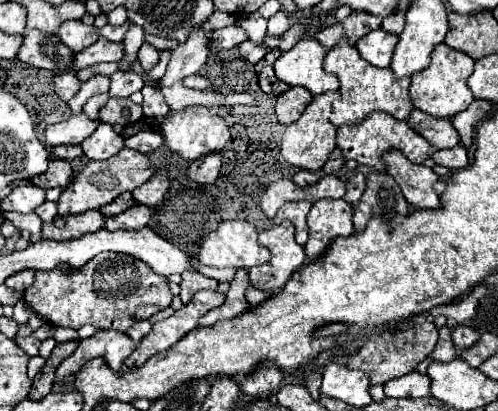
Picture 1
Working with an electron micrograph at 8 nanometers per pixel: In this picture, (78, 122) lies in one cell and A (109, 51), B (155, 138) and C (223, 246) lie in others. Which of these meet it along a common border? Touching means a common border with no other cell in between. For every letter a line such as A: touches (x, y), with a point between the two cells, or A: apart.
A: apart
B: apart
C: apart

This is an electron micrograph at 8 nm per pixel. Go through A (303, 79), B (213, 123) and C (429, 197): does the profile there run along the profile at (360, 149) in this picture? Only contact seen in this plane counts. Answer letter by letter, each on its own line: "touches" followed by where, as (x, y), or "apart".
A: apart
B: apart
C: touches (402, 153)

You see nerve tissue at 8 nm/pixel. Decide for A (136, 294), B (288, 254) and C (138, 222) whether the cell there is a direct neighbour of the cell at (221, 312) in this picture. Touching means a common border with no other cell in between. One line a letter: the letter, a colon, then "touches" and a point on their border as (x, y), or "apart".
A: apart
B: touches (248, 276)
C: apart

